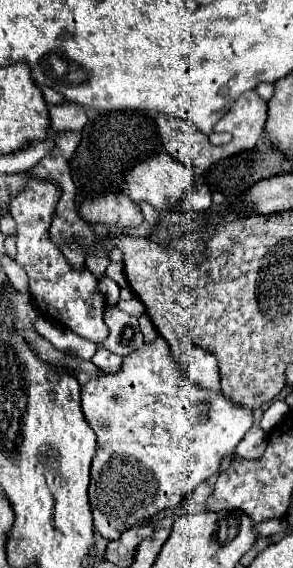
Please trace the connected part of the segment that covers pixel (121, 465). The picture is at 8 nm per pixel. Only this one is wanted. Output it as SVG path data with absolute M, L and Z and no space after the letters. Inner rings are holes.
M161 336L153 344L143 344L139 352L125 356L119 372L87 382L81 394L81 408L89 426L97 434L97 452L91 462L89 484L93 526L107 540L117 540L127 528L141 524L161 510L179 506L189 492L217 472L223 456L235 454L237 444L253 424L251 410L233 406L221 396L221 392L199 388L181 374ZM199 402L209 404L207 424L197 422L195 408Z

